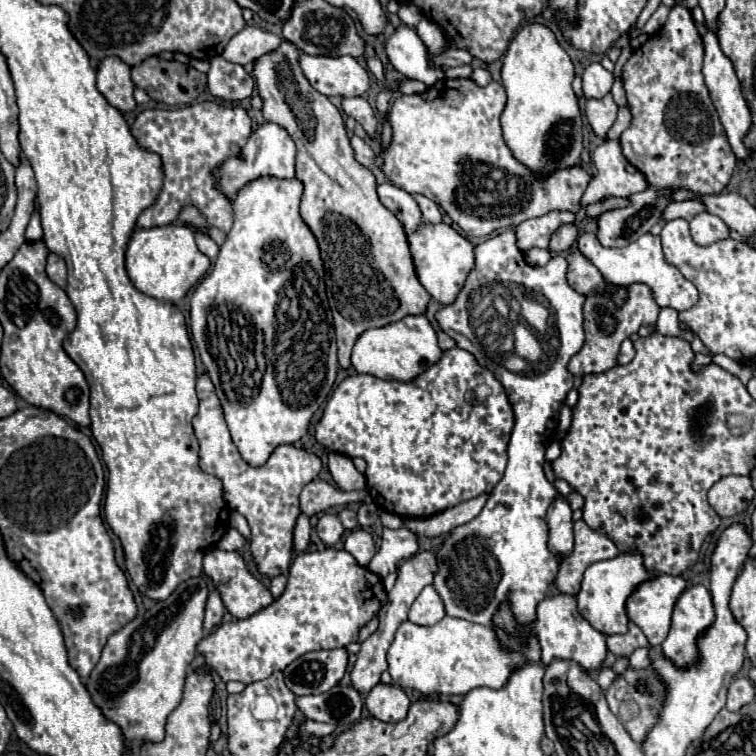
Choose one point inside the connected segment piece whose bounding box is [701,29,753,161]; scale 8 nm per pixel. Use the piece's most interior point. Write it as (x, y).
(723, 84)

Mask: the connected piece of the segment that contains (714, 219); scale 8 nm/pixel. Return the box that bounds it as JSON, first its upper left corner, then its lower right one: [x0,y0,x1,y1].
[689,213,729,247]

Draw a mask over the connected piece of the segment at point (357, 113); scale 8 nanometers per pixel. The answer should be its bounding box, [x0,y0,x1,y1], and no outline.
[341,97,377,135]

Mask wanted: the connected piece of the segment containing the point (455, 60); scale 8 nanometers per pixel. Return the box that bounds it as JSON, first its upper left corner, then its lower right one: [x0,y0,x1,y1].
[429,47,473,69]

